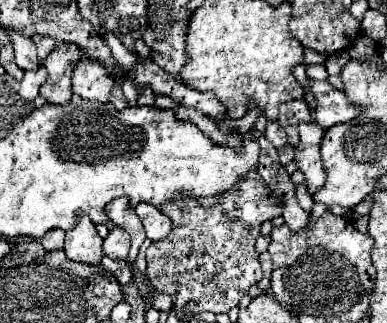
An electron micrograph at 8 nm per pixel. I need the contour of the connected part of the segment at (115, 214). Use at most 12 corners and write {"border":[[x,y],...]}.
{"border":[[126,198],[108,204],[108,216],[132,236],[128,262],[134,264],[146,240],[140,218]]}

